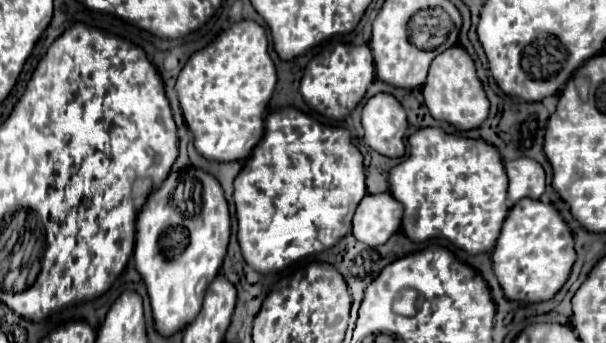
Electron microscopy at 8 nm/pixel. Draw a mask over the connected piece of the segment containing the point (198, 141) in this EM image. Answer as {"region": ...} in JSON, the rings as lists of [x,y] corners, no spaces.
{"region":[[[240,21],[220,33],[212,43],[212,49],[194,53],[176,81],[176,93],[186,119],[188,129],[194,135],[196,151],[214,161],[244,161],[264,135],[264,115],[272,91],[276,87],[276,69],[268,55],[268,39],[264,27],[256,21]]]}

